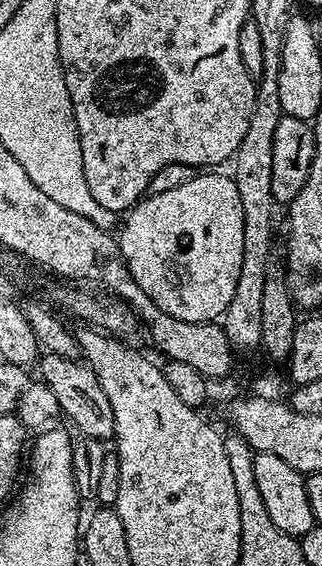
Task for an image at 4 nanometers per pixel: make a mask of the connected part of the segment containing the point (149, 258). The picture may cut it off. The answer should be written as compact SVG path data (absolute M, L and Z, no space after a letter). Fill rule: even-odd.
M198 173L191 181L180 185L177 189L166 190L157 194L148 194L139 200L130 211L126 212L124 221L117 231L119 248L123 254L123 263L129 269L133 281L169 317L177 317L177 321L189 321L190 323L214 323L227 312L229 301L233 301L233 289L237 289L237 277L241 277L241 257L245 249L245 221L241 213L241 197L237 194L237 185L230 174L215 175L219 173Z

